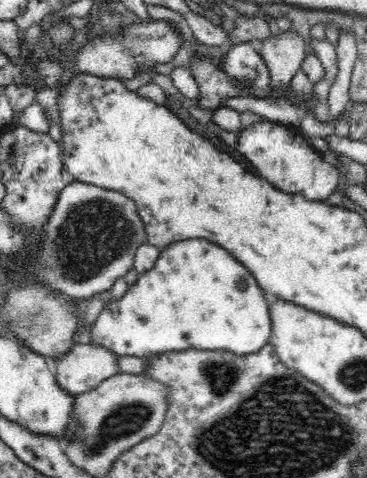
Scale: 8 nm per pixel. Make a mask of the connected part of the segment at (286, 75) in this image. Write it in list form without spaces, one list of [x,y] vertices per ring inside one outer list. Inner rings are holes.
[[[293,31],[280,32],[277,37],[264,39],[257,47],[257,53],[265,61],[270,72],[270,82],[273,82],[275,89],[290,86],[291,79],[301,68],[301,62],[307,54],[303,37]]]

